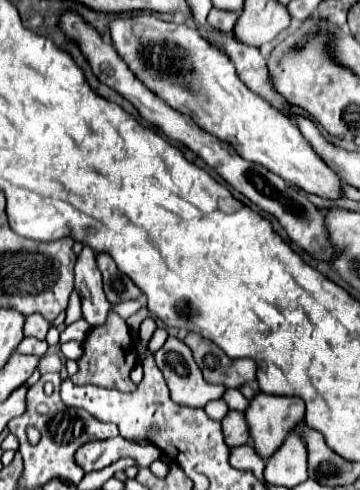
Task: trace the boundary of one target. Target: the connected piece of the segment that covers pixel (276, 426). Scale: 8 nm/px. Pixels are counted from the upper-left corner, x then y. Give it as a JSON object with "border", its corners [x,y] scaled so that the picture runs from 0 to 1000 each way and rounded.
{"border":[[[719,800],[697,816],[681,853],[714,927],[747,935],[786,906],[792,890],[819,878],[831,861],[842,861],[847,820],[836,812],[753,808]]]}

